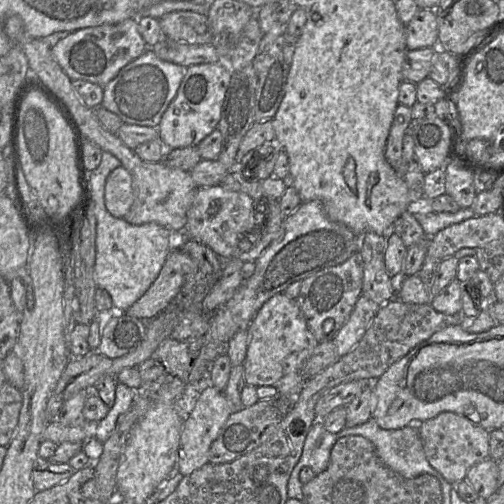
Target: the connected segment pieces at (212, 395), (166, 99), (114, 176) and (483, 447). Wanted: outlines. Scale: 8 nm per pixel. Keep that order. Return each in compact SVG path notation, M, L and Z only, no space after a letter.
M205 382L204 389L197 399L192 412L183 418L178 449L179 473L183 476L188 476L208 463L211 444L217 438L232 413L233 408L223 391L217 390L209 382Z
M147 48L103 86L101 106L118 115L123 123L158 128L164 112L178 92L186 68L160 59L152 48Z
M124 166L115 168L108 175L104 196L109 213L124 218L134 201L132 176Z
M442 412L418 424L427 460L448 482L465 479L473 465L490 457L490 431L454 412Z

